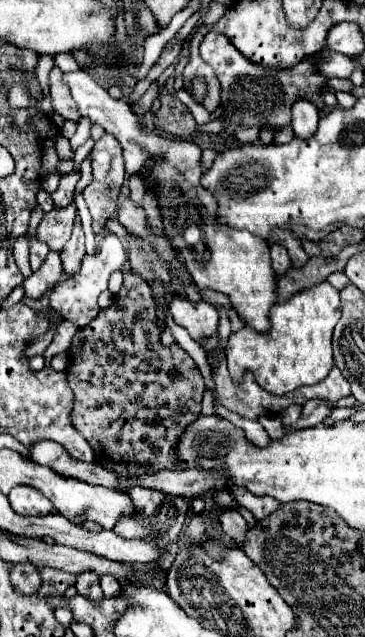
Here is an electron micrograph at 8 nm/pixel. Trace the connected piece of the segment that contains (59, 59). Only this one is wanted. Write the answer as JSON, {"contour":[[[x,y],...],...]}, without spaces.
{"contour":[[[58,53],[54,59],[56,59],[56,65],[58,65],[64,73],[74,73],[74,71],[80,69],[78,63],[74,61],[74,57],[72,57],[70,53]]]}

